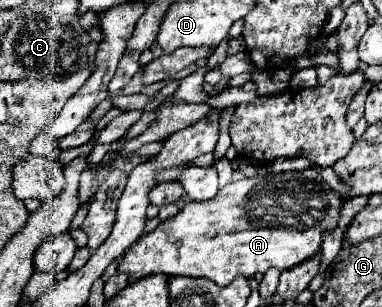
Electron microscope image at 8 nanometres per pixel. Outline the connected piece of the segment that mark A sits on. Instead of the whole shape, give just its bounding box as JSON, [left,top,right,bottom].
[117,169,341,287]

